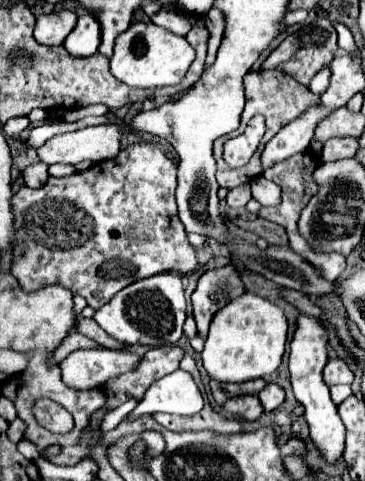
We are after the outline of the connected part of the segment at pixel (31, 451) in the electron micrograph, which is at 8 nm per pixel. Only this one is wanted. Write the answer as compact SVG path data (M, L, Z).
M22 438L20 442L17 444L17 448L19 452L30 461L35 461L40 457L38 449L36 448L36 445L32 444L32 442L26 439Z

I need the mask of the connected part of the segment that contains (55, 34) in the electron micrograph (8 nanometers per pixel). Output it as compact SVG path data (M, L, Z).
M60 10L60 12L50 12L42 14L36 18L36 28L34 28L34 38L40 44L46 46L58 46L64 44L66 36L72 32L76 26L76 12L72 10Z

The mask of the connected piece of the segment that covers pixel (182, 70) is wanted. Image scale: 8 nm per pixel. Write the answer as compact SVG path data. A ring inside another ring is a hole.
M136 22L116 38L114 54L110 58L110 70L120 82L134 88L174 86L186 76L190 64L194 62L194 56L196 52L184 36L178 36L152 22Z

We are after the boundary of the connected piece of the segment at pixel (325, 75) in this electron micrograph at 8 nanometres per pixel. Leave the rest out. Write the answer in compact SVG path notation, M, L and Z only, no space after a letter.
M324 68L324 70L320 70L320 72L310 80L308 90L314 92L314 94L320 94L320 92L324 92L324 88L326 88L328 84L330 84L330 68Z

